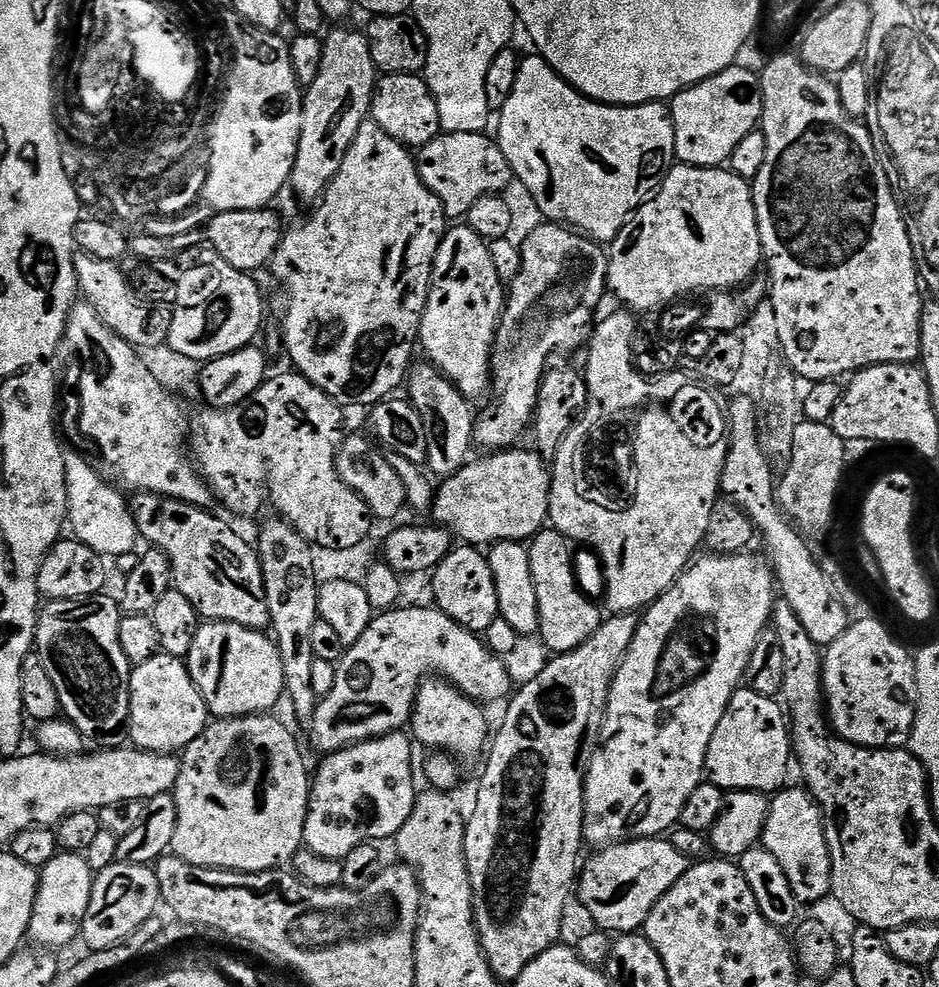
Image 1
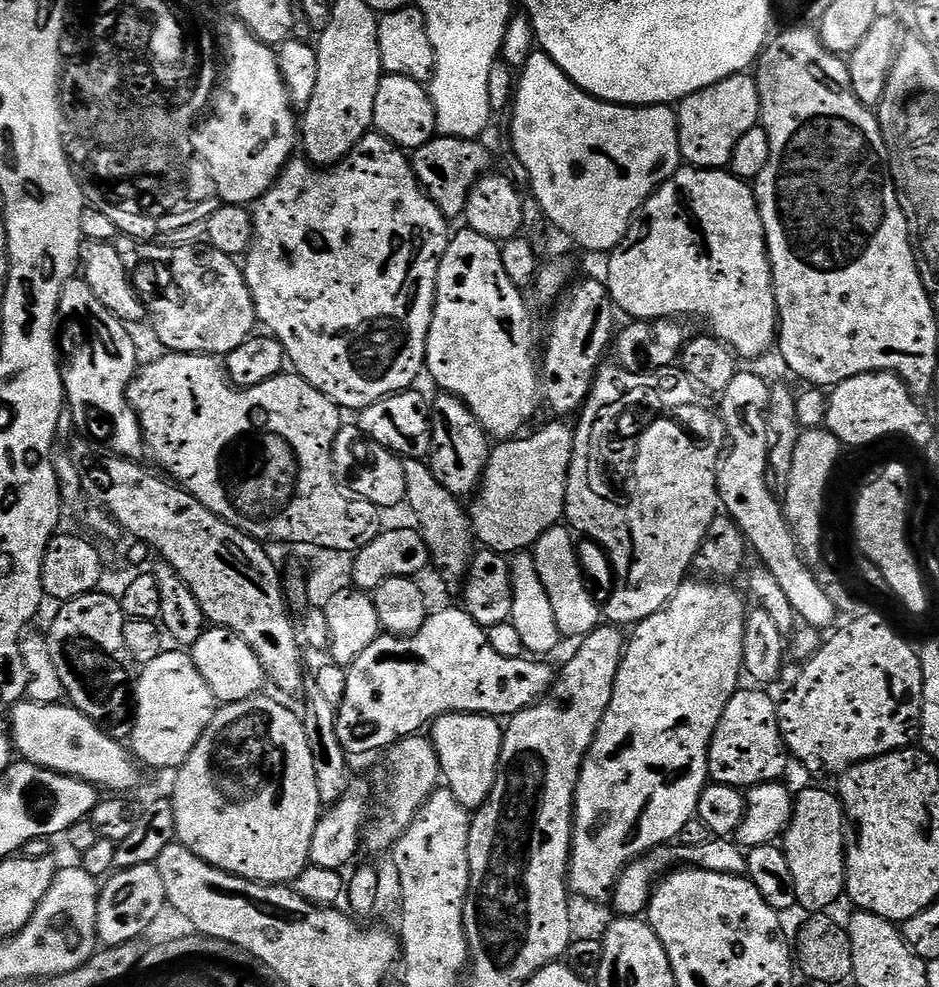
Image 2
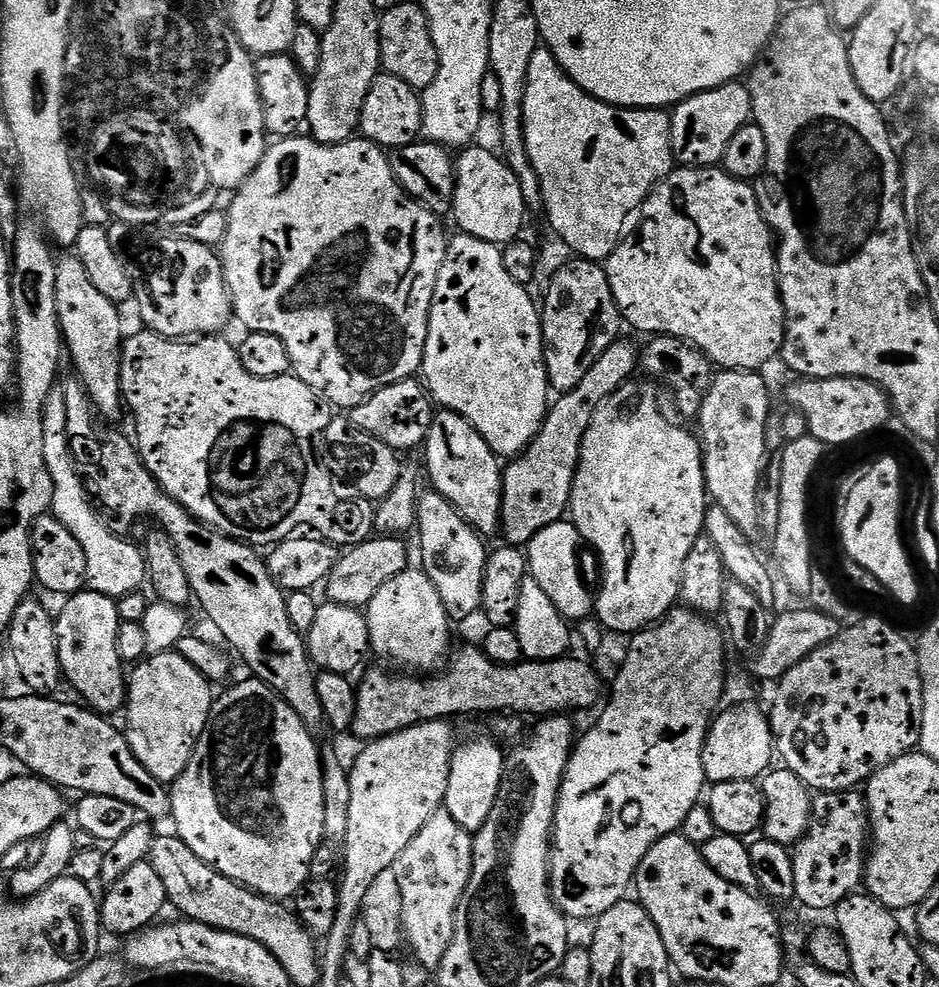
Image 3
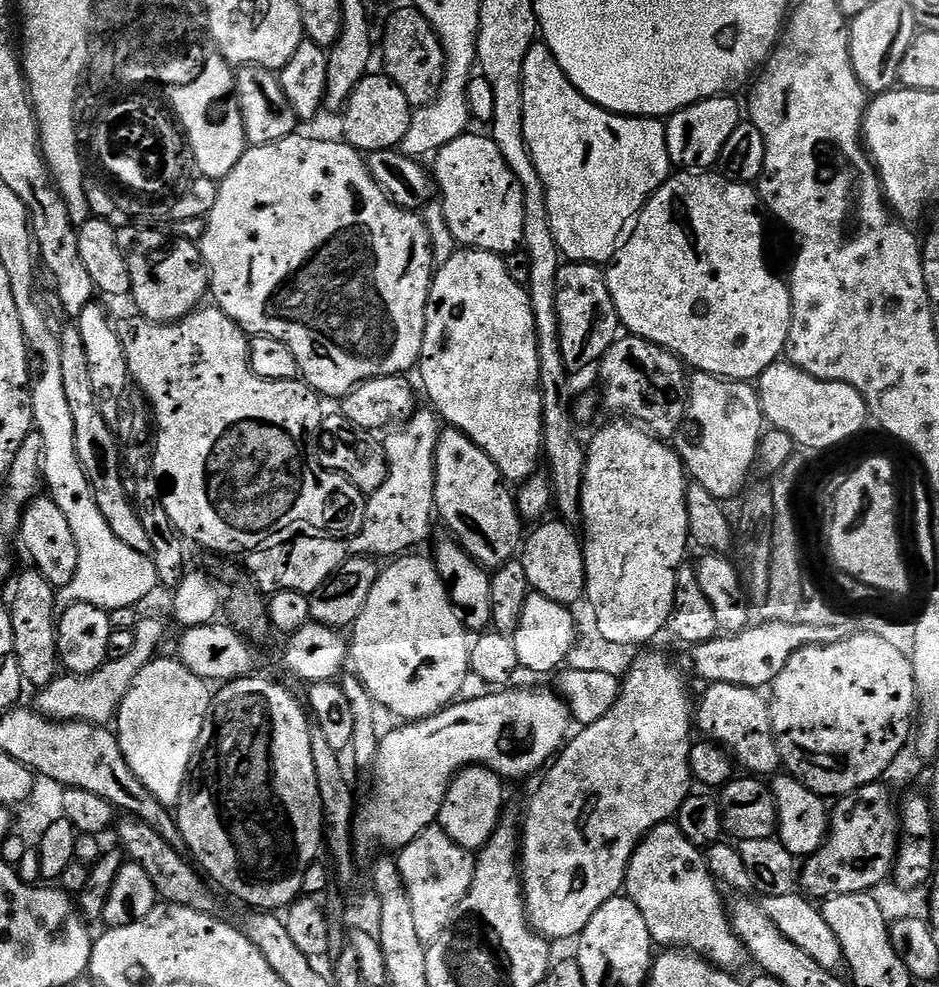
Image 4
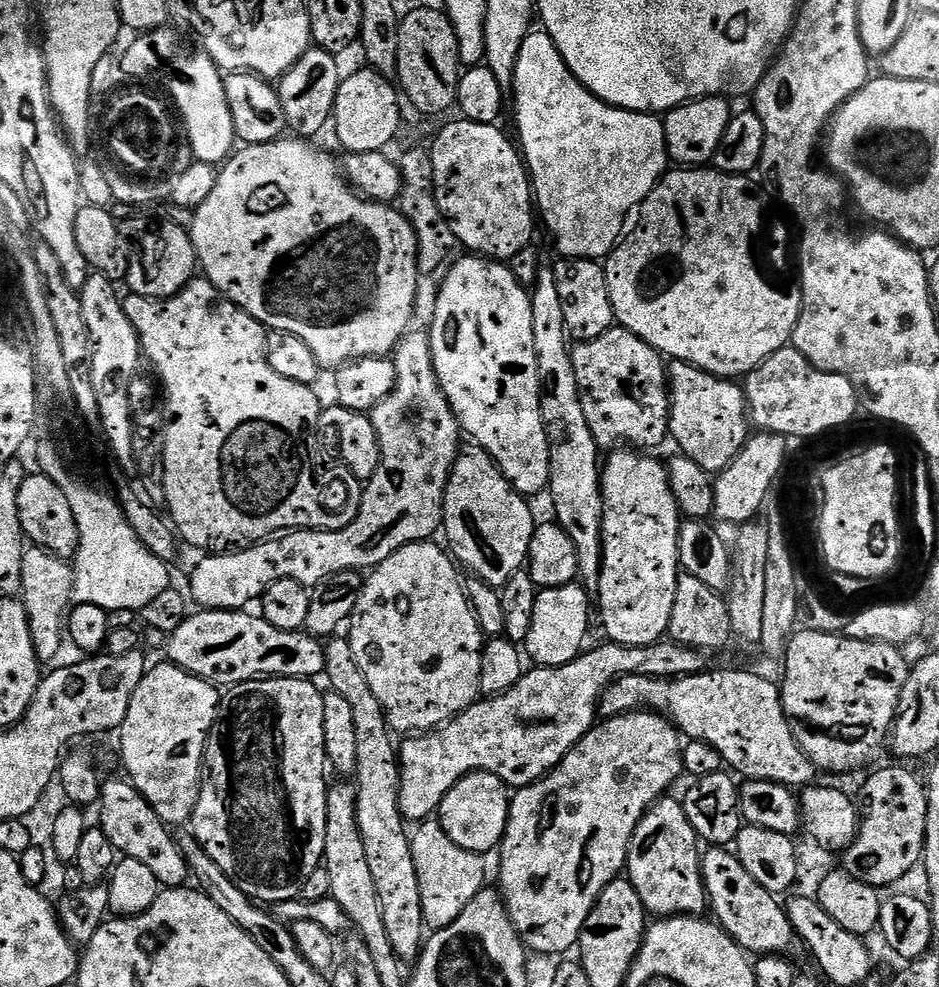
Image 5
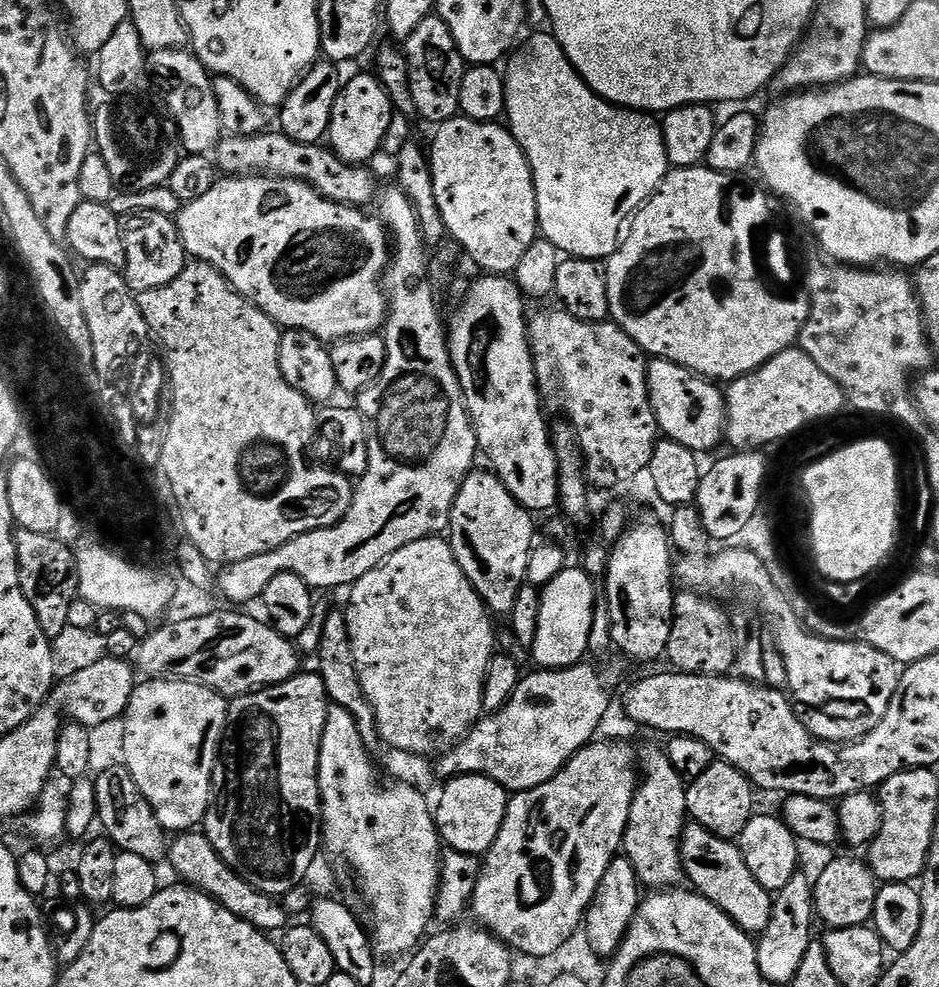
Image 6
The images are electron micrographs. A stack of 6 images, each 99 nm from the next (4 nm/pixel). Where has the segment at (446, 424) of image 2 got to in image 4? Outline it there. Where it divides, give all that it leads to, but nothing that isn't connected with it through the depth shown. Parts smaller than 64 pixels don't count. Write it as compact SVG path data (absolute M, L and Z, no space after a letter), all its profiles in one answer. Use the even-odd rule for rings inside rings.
M451 426L441 431L436 442L436 512L454 531L476 532L462 546L488 570L507 565L522 544L518 500L507 487L495 461L471 437Z

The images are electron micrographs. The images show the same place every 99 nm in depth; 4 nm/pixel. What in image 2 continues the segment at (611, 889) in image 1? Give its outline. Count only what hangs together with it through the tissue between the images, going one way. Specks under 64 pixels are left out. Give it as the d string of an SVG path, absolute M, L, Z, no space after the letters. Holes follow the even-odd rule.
M725 837L710 838L702 844L667 844L660 845L645 857L629 864L616 881L613 889L612 906L620 916L639 917L645 913L656 883L668 871L677 866L693 866L700 869L710 869L712 873L730 873L745 875L748 870L748 860L745 851L733 839Z

